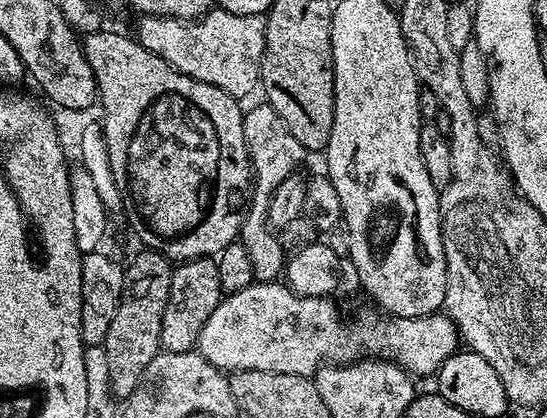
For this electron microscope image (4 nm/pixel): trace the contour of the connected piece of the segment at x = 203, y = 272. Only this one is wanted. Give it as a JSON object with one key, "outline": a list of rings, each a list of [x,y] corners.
{"outline":[[[200,258],[176,263],[171,269],[169,298],[165,318],[161,318],[160,349],[164,352],[189,352],[199,343],[199,335],[209,322],[209,314],[217,310],[225,293],[219,281],[219,266],[214,259]]]}

